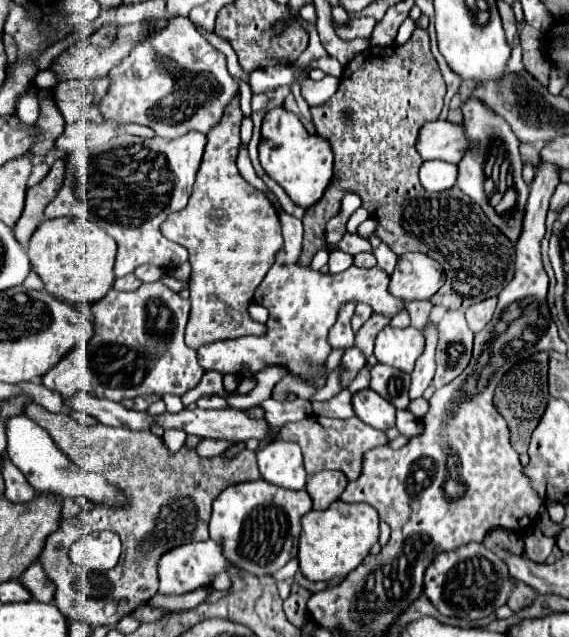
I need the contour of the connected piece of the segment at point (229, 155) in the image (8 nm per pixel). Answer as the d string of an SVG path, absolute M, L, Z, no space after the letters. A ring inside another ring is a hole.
M235 97L229 107L225 109L223 119L211 129L207 135L207 147L201 161L201 169L197 171L197 181L193 187L193 193L189 197L189 203L185 209L171 213L167 221L161 225L161 233L179 245L183 245L189 251L189 263L193 267L191 279L189 279L189 291L191 291L191 315L185 331L185 343L191 349L199 349L205 343L213 343L219 339L235 339L243 335L265 335L267 327L253 321L249 317L247 307L253 301L253 293L275 263L277 251L283 247L281 227L277 219L275 207L269 203L269 199L259 193L255 187L251 187L237 169L237 155L239 155L239 125L241 125L241 109L239 109L239 97Z

